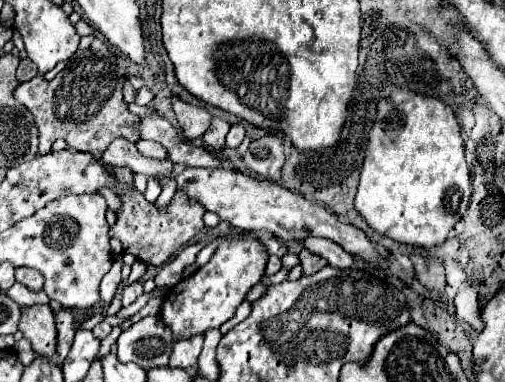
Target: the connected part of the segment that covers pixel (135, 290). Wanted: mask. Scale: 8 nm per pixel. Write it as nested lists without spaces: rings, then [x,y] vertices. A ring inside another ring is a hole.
[[[134,282],[130,284],[126,290],[124,290],[124,296],[122,296],[122,306],[130,306],[138,296],[142,296],[144,290],[142,290],[142,284],[140,282]]]

